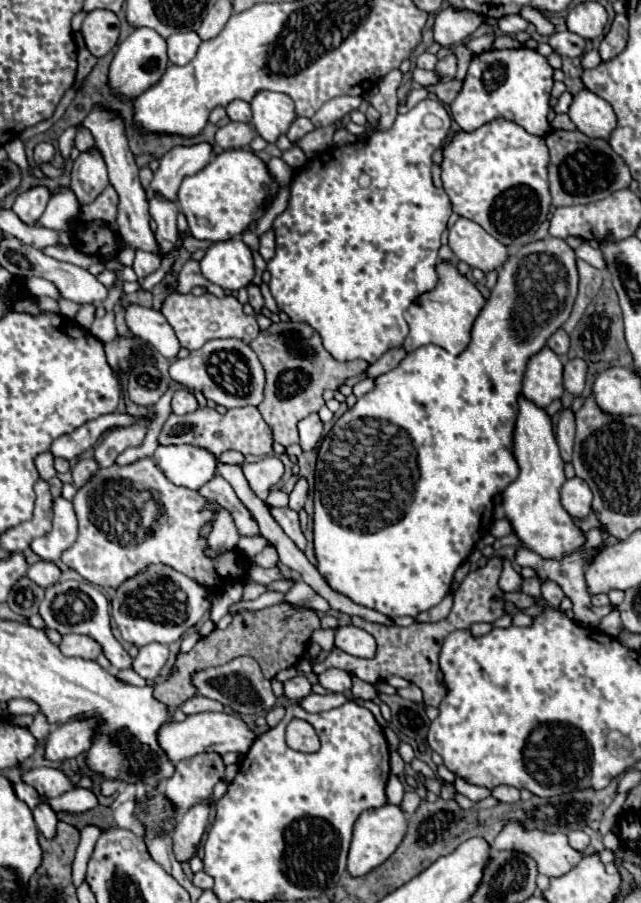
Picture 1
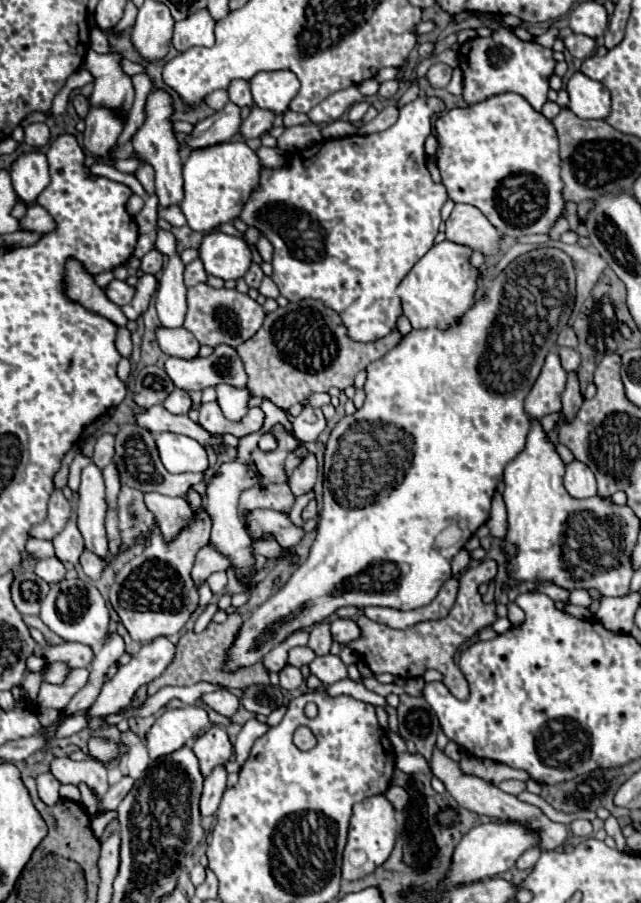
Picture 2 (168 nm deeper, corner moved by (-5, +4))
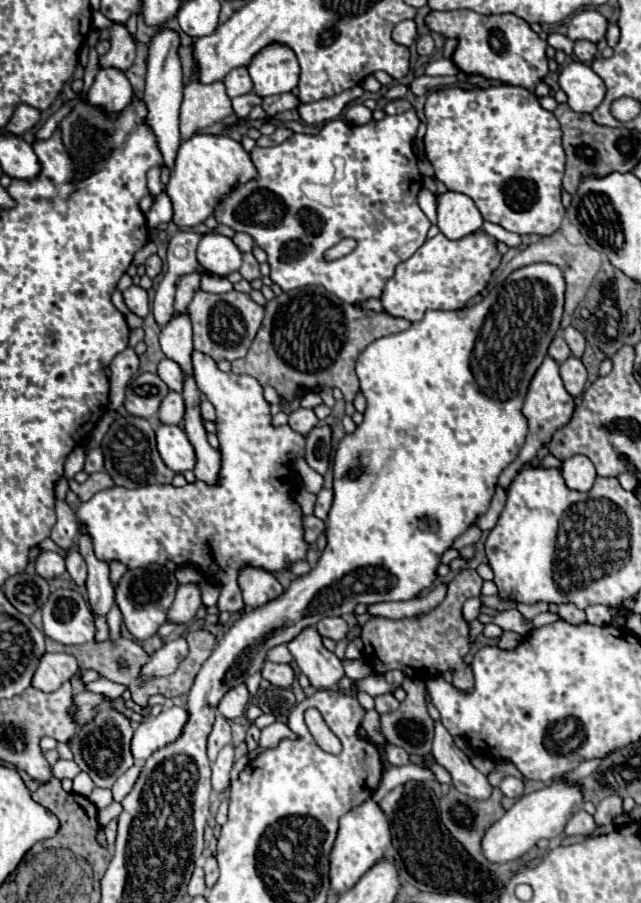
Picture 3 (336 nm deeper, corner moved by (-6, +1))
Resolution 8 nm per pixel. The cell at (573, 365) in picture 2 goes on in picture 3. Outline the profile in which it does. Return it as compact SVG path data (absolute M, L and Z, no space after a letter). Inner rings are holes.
M556 335L556 337L554 337L554 341L550 343L548 355L550 355L552 359L556 359L558 363L564 363L568 357L572 357L572 351L566 347L566 341L562 339L562 335Z

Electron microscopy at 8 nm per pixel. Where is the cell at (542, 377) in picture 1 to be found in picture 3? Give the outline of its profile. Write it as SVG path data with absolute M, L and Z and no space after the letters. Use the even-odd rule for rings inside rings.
M546 357L544 363L542 363L542 367L536 371L536 375L534 375L534 379L532 379L532 383L530 383L530 387L528 387L528 395L526 395L526 401L524 401L524 407L522 407L522 413L524 413L524 417L528 419L528 425L530 425L530 433L528 433L526 443L524 443L520 455L516 457L516 461L510 463L510 465L502 471L502 475L500 475L500 479L498 479L498 485L500 485L502 489L508 489L510 481L514 479L514 475L518 473L518 469L520 469L524 463L532 461L542 445L548 445L550 435L552 435L558 427L562 427L562 425L566 425L566 423L570 421L572 411L574 411L574 399L572 399L572 397L568 395L568 391L564 389L564 383L562 383L562 379L560 379L560 365L558 365L554 359Z

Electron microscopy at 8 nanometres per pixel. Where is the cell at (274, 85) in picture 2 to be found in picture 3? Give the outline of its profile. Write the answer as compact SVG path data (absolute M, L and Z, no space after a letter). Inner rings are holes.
M274 43L274 47L266 47L266 51L260 51L252 59L248 73L254 83L254 93L264 99L290 93L298 85L300 67L288 47Z

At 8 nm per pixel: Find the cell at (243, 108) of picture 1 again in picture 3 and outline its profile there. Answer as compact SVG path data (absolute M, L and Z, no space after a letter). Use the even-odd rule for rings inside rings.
M238 67L234 71L230 71L230 75L226 75L224 79L226 91L230 97L240 97L252 91L252 83L250 83L250 75L246 67Z

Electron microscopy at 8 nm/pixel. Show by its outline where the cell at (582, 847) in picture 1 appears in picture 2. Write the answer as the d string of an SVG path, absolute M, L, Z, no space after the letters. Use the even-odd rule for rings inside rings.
M573 820L573 822L569 824L569 830L571 830L575 836L579 836L579 838L587 838L587 836L591 836L591 832L593 832L589 820Z

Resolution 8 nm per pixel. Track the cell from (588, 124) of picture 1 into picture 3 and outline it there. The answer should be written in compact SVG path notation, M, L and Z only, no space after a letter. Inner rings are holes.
M574 61L560 71L560 87L568 95L568 105L576 113L592 113L606 95L604 81L584 63Z

